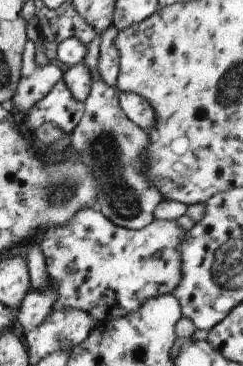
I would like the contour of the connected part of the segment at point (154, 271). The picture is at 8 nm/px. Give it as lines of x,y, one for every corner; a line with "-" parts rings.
82,207
66,225
50,227
39,237
49,283
56,287
53,309
78,309
92,315
99,324
138,311
148,299
172,294
182,279
182,257
178,247
186,233
188,231
180,229
176,220
158,219
139,230
126,229
114,225
98,209

